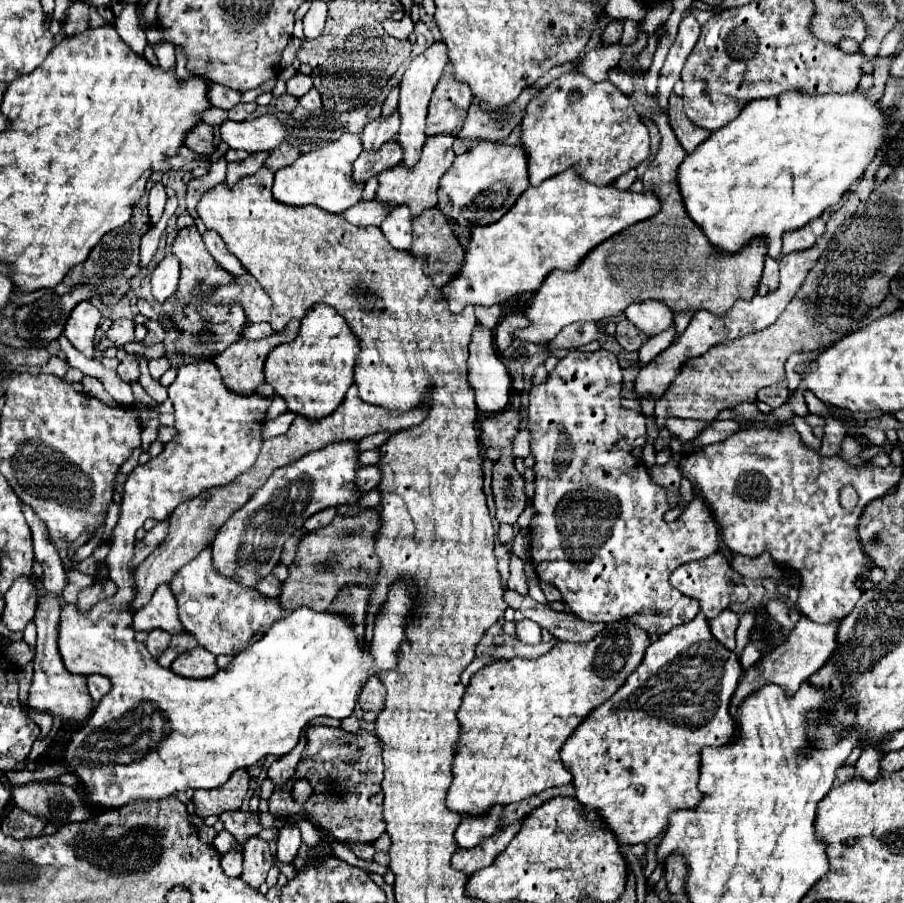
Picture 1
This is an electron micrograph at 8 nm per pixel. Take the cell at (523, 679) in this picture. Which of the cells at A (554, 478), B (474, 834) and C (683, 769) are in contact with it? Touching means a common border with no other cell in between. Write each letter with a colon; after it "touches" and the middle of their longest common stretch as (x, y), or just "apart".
A: touches (632, 623)
B: touches (485, 814)
C: touches (594, 710)

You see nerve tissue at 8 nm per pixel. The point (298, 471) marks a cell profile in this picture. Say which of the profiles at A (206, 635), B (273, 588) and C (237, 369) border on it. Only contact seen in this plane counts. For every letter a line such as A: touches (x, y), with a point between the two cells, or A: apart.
A: touches (225, 576)
B: touches (262, 579)
C: apart

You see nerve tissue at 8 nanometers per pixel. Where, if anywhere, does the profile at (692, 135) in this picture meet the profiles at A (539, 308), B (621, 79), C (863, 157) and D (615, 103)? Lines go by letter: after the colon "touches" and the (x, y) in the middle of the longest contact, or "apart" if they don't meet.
A: touches (674, 133)
B: apart
C: touches (699, 144)
D: apart

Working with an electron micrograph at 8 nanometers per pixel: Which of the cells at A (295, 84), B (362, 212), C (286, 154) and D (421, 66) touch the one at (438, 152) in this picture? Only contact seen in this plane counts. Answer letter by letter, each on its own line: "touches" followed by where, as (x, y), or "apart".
A: apart
B: touches (382, 203)
C: apart
D: touches (417, 160)

